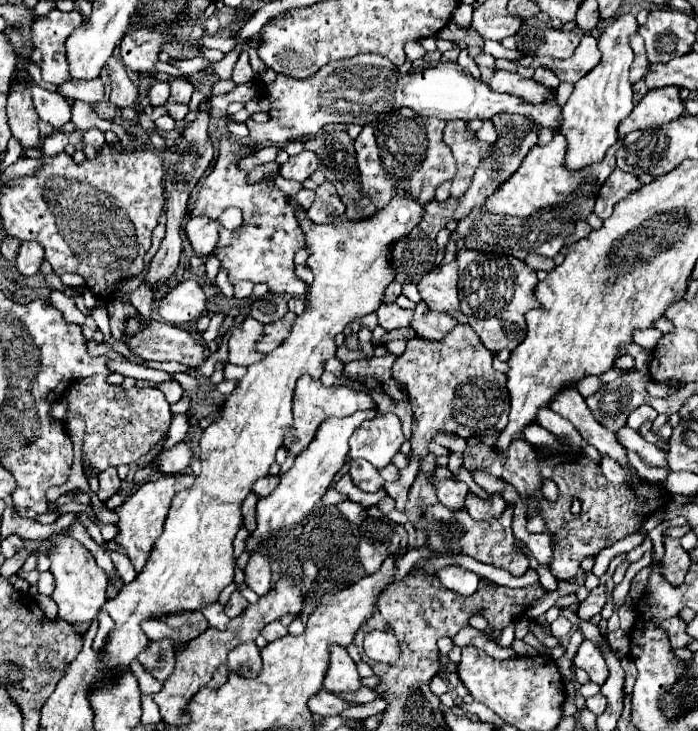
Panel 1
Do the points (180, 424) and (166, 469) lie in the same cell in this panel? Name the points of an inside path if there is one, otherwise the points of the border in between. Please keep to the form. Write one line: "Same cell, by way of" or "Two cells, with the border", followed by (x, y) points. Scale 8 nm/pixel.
Two cells, with the border (159, 453), (163, 453), (165, 449), (171, 449), (173, 445), (177, 445), (177, 443), (181, 443), (181, 441), (186, 441)

